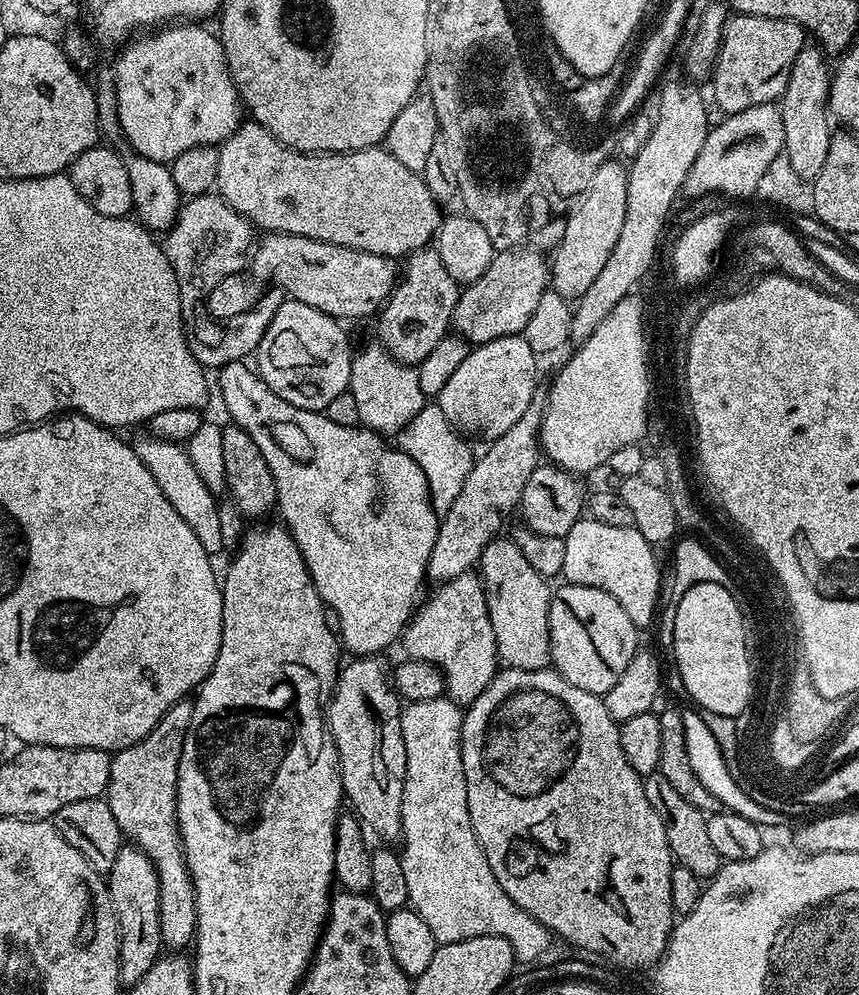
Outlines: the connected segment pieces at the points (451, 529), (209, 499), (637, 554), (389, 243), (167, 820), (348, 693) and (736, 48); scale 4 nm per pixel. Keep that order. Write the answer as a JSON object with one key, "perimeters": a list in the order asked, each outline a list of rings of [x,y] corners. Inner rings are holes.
{"perimeters":[[[[537,390],[526,414],[506,430],[497,440],[491,441],[484,453],[475,457],[472,468],[466,474],[465,482],[454,501],[454,506],[440,521],[438,538],[434,550],[430,550],[428,563],[429,581],[443,582],[458,578],[464,572],[471,572],[479,565],[480,555],[487,544],[501,535],[500,527],[511,512],[517,511],[520,495],[526,486],[526,478],[541,463],[540,427],[548,397]]],[[[144,434],[141,440],[133,439],[131,446],[138,454],[142,466],[146,466],[154,482],[158,482],[158,490],[166,494],[170,506],[174,506],[174,510],[182,514],[186,526],[194,530],[198,542],[202,542],[202,550],[206,550],[209,554],[223,553],[225,549],[222,546],[222,525],[218,523],[218,497],[208,489],[207,482],[200,477],[191,454],[186,450],[187,447],[151,434]]],[[[581,518],[578,522],[574,522],[574,526],[570,526],[564,538],[566,546],[566,559],[562,562],[564,567],[562,576],[569,584],[581,584],[582,586],[590,586],[602,590],[606,594],[610,594],[610,598],[614,598],[618,602],[618,606],[622,606],[622,610],[626,610],[626,614],[630,614],[630,622],[634,622],[637,630],[648,628],[658,616],[658,605],[662,600],[662,592],[660,596],[660,564],[656,561],[653,545],[646,542],[646,538],[642,538],[642,534],[635,528],[623,528],[622,526],[606,526],[606,522],[598,522],[591,518]]],[[[255,122],[241,123],[238,131],[228,140],[224,141],[223,144],[219,145],[215,191],[218,193],[220,199],[225,200],[235,212],[245,216],[257,229],[264,228],[260,230],[263,230],[265,233],[279,234],[285,232],[291,236],[314,238],[322,242],[366,250],[370,254],[390,256],[393,258],[406,258],[410,253],[417,252],[419,248],[429,247],[433,243],[435,234],[442,223],[442,215],[440,216],[441,205],[438,203],[436,197],[430,194],[430,190],[424,184],[423,175],[418,172],[411,172],[409,168],[402,166],[402,162],[398,162],[398,158],[394,158],[383,147],[360,148],[356,152],[305,154],[296,151],[294,148],[288,148],[285,144],[280,143],[279,140],[275,140],[261,124]]],[[[179,700],[166,710],[158,726],[154,726],[146,738],[115,753],[106,793],[121,837],[146,854],[158,874],[160,938],[163,947],[168,950],[184,950],[187,944],[189,947],[193,943],[196,934],[196,895],[176,825],[178,762],[182,758],[182,742],[186,738],[186,730],[190,730],[191,717],[192,700]]],[[[362,656],[359,658],[352,658],[341,667],[336,677],[336,689],[332,691],[332,699],[328,702],[326,709],[326,727],[332,734],[332,741],[336,747],[338,754],[338,762],[340,763],[340,781],[342,782],[344,794],[347,803],[352,803],[351,811],[359,818],[360,822],[364,824],[367,829],[372,829],[382,838],[383,841],[392,842],[401,837],[401,816],[402,816],[402,790],[404,789],[404,775],[406,774],[406,746],[404,745],[404,735],[402,734],[402,726],[400,725],[400,713],[402,711],[402,700],[398,695],[391,679],[389,669],[384,669],[384,664],[380,658],[376,656]],[[384,688],[391,688],[388,691],[388,700],[384,700],[384,696],[380,696],[380,692],[384,692]]],[[[733,15],[724,25],[724,36],[720,40],[720,49],[716,55],[716,67],[710,73],[712,96],[721,108],[721,113],[741,112],[754,106],[779,101],[786,90],[787,82],[790,81],[794,60],[805,45],[806,33],[798,22],[790,22],[786,18]]]]}

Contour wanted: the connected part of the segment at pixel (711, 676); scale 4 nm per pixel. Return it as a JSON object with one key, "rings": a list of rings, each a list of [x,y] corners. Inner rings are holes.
{"rings":[[[702,582],[692,586],[678,602],[678,614],[674,617],[673,640],[670,649],[676,655],[676,668],[680,671],[680,680],[686,691],[692,695],[693,705],[700,708],[716,708],[715,714],[744,708],[744,700],[750,690],[750,661],[744,660],[744,632],[742,622],[745,620],[740,612],[738,602],[722,585],[714,582]]]}

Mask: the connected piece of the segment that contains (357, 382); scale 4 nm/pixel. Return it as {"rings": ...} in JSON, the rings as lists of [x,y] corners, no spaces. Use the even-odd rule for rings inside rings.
{"rings":[[[373,342],[352,357],[350,397],[356,403],[359,423],[373,430],[402,429],[426,405],[422,386],[418,386],[418,374],[411,364],[403,364],[392,357],[379,343]]]}

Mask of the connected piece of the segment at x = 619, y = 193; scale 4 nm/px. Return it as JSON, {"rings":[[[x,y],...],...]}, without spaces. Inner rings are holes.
{"rings":[[[616,159],[613,164],[600,169],[599,176],[593,181],[592,192],[585,197],[581,208],[573,215],[572,223],[569,224],[566,234],[558,236],[558,243],[555,245],[556,253],[550,256],[550,288],[557,292],[564,300],[575,302],[593,284],[594,278],[606,266],[614,246],[618,246],[618,234],[622,234],[622,222],[626,222],[626,182],[628,181],[628,168]]]}

